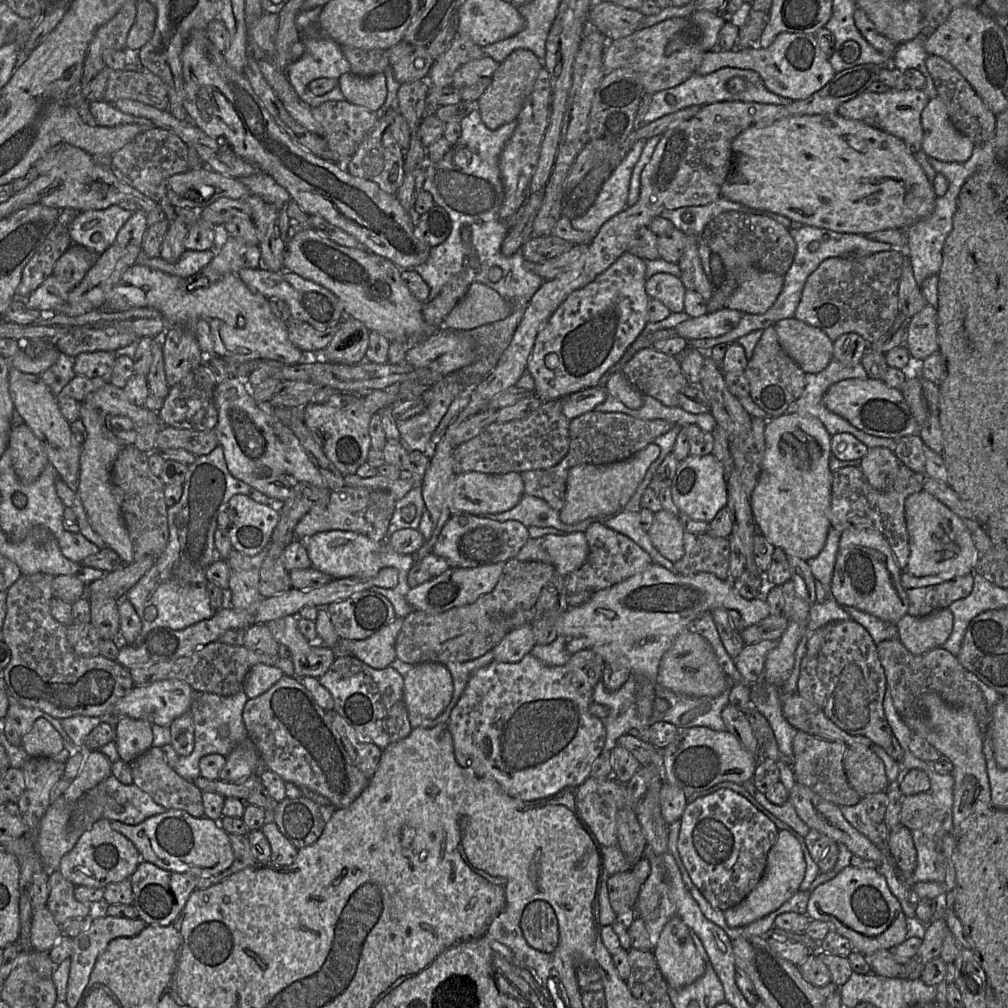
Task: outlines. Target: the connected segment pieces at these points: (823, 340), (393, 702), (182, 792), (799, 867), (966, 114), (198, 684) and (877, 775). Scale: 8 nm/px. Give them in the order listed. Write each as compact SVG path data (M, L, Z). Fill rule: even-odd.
M796 318L774 324L785 353L804 371L819 373L833 358L833 341L821 329Z
M338 655L318 680L332 695L333 709L360 737L374 743L381 750L406 738L413 730L403 701L404 678L394 668L388 666L375 669L355 657Z
M152 746L130 763L133 783L145 791L158 804L169 809L183 810L195 818L204 817L201 790L182 778L168 765L161 748Z
M779 831L759 883L740 903L724 911L728 925L733 928L746 926L777 910L799 890L805 871L806 863L799 841L788 831Z
M928 55L926 67L933 78L937 96L943 100L954 127L967 136L975 145L994 140L997 115L992 113L960 72L948 61L936 55Z
M217 640L175 660L127 669L135 686L148 685L160 680L179 679L188 683L194 691L232 696L243 690L245 679L253 666L274 663L275 656Z
M849 746L843 764L850 786L862 798L887 790L890 782L884 763L871 747Z

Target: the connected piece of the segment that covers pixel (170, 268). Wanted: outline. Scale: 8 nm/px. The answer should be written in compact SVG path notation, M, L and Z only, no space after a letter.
M214 249L206 251L186 250L174 263L167 262L159 257L148 258L143 254L136 260L135 264L142 264L154 270L159 270L181 278L190 278L200 272L212 261L216 254Z

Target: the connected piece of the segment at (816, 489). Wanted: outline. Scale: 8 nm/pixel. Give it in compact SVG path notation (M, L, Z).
M782 414L767 421L764 432L765 453L759 479L750 497L753 519L758 531L786 555L807 562L823 550L831 528L829 510L833 472L829 468L831 435L824 424L810 415Z

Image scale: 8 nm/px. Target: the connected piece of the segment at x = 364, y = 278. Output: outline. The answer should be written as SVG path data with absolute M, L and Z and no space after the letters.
M314 229L297 233L286 245L284 269L311 280L334 293L343 305L344 317L353 317L361 321L369 331L377 331L389 342L397 341L413 347L430 336L441 327L429 325L423 318L423 302L416 299L400 277L400 269L390 260L374 254L366 249L342 246L318 234Z

